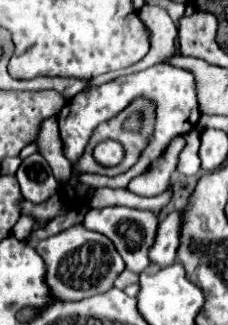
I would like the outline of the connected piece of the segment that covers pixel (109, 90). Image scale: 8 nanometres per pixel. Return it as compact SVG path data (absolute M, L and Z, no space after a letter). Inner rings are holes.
M154 65L154 67L146 69L144 73L132 73L132 75L114 79L114 81L102 85L102 87L90 89L88 93L78 93L74 99L70 99L66 103L66 107L58 115L60 137L64 141L64 155L72 163L76 163L76 159L80 157L80 153L84 151L84 147L86 147L90 135L92 135L92 129L96 129L98 121L112 119L116 113L120 113L138 95L146 95L146 97L154 99L156 105L158 105L158 111L156 111L158 121L156 121L156 133L154 133L154 153L144 153L140 157L140 161L128 173L116 175L116 177L80 175L80 183L90 185L94 189L98 189L98 187L126 187L134 177L146 173L152 167L152 163L156 163L160 159L160 155L166 151L166 147L170 145L170 141L174 137L190 133L200 119L198 97L196 97L196 81L194 81L192 73L182 71L178 67L172 67L172 65Z

